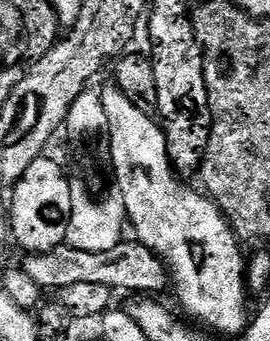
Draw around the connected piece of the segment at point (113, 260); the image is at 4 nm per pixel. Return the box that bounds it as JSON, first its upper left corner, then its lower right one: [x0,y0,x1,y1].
[20,239,168,295]

